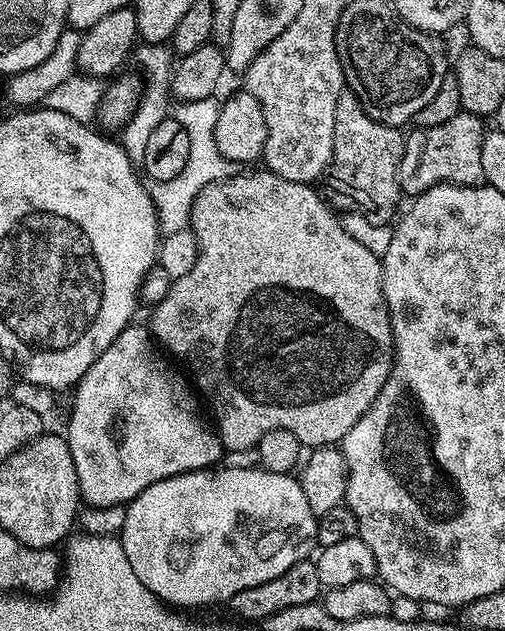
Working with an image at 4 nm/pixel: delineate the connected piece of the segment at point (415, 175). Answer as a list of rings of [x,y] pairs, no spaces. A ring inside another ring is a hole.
[[[460,112],[453,116],[451,120],[446,120],[445,124],[440,124],[436,127],[421,127],[412,129],[412,134],[406,135],[403,144],[403,155],[401,156],[401,164],[399,165],[399,188],[404,195],[411,194],[410,196],[418,196],[424,194],[429,188],[439,185],[441,182],[451,182],[455,186],[482,186],[485,182],[485,168],[481,168],[481,144],[483,143],[483,136],[485,133],[485,125],[483,126],[484,119],[477,114],[468,114]]]

